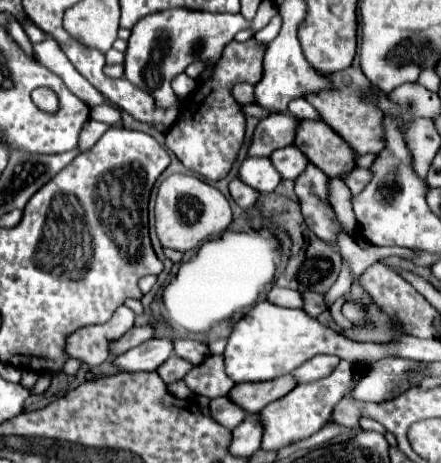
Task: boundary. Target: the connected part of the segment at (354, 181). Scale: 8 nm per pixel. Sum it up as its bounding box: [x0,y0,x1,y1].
[341,169,371,195]

